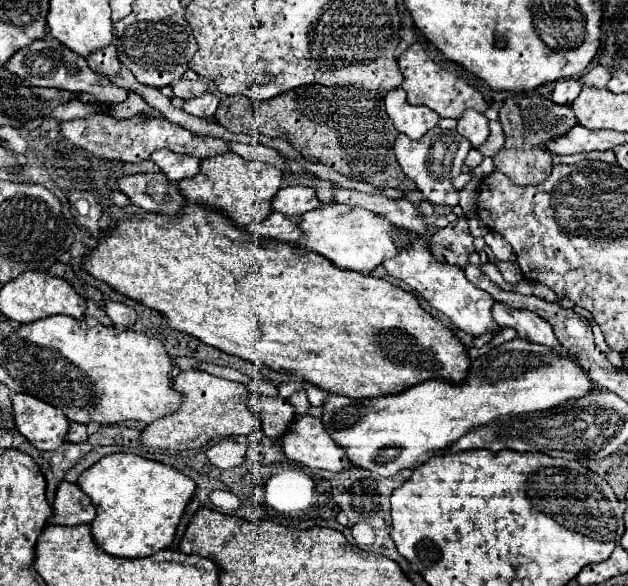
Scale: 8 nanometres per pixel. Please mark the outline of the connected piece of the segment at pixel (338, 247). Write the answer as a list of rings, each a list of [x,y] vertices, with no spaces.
[[[323,204],[317,210],[303,214],[297,226],[303,232],[303,236],[295,242],[299,252],[317,252],[329,258],[339,268],[347,268],[363,274],[369,274],[373,268],[377,268],[383,262],[383,258],[397,254],[397,246],[393,244],[391,234],[413,236],[407,230],[393,228],[393,224],[385,222],[381,216],[365,208],[345,206],[345,204],[333,204],[333,206]]]

